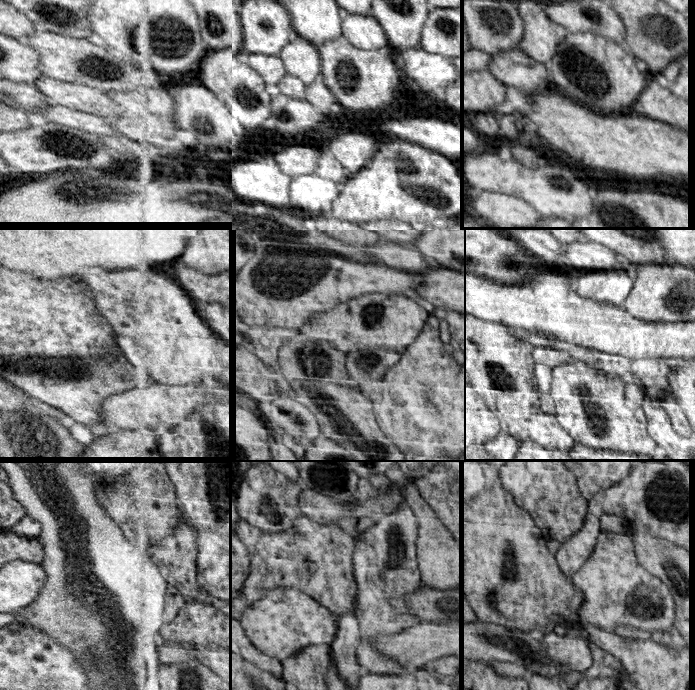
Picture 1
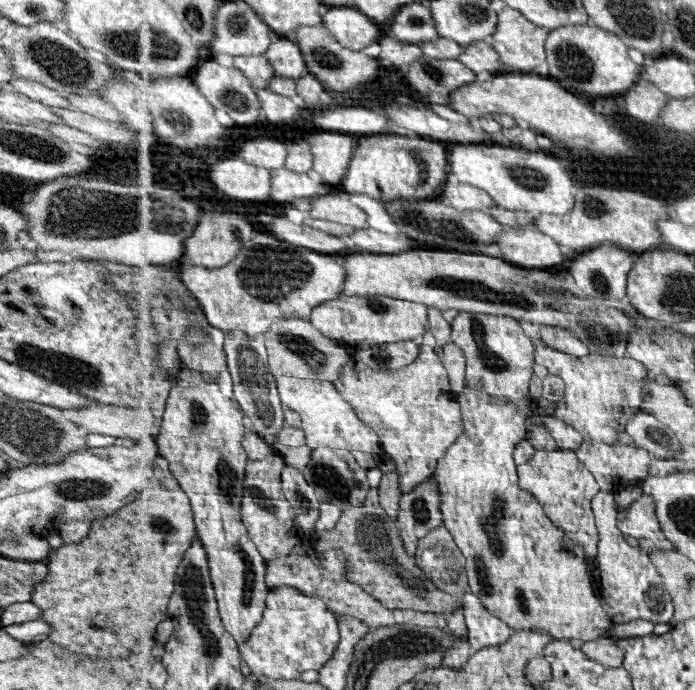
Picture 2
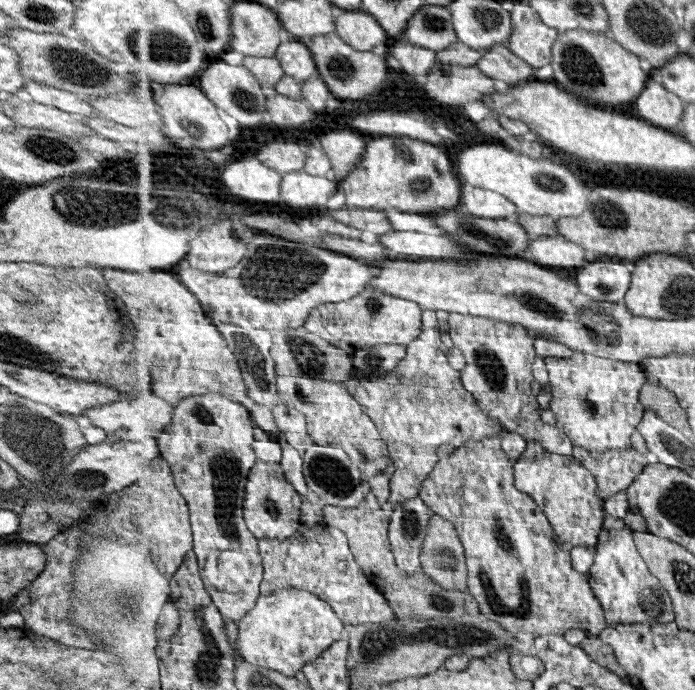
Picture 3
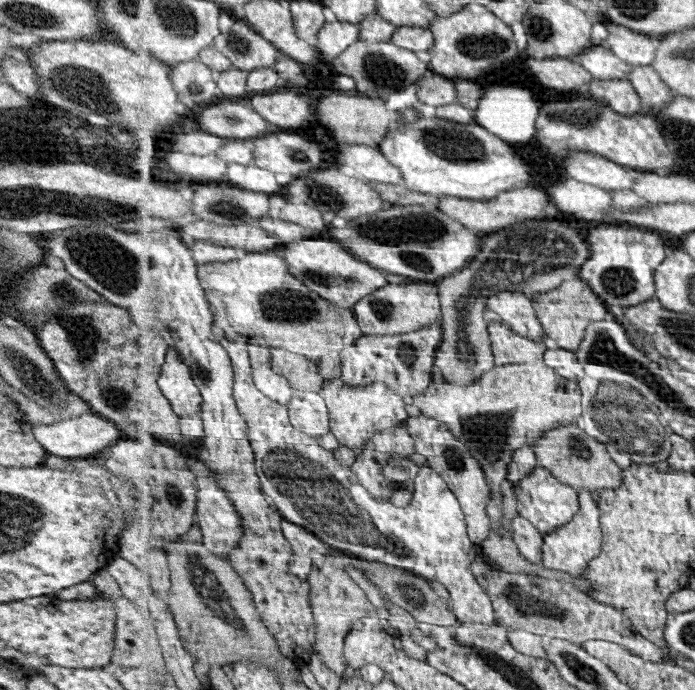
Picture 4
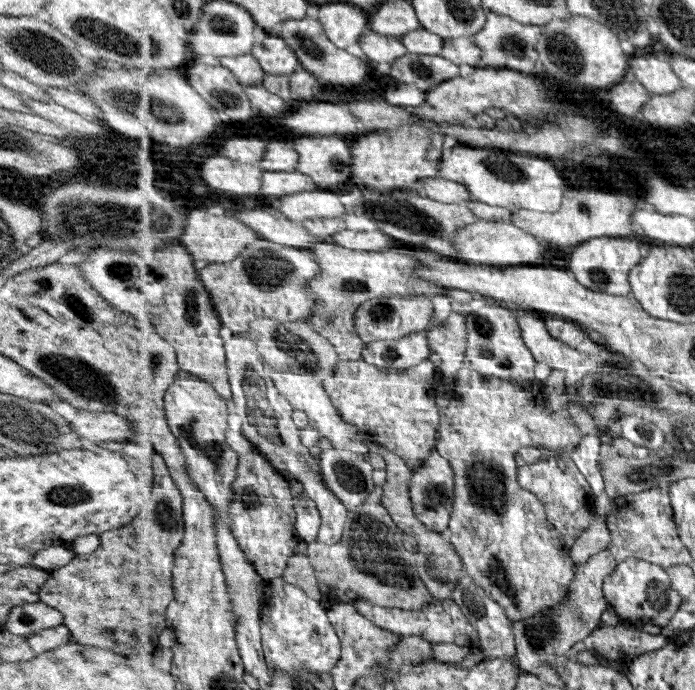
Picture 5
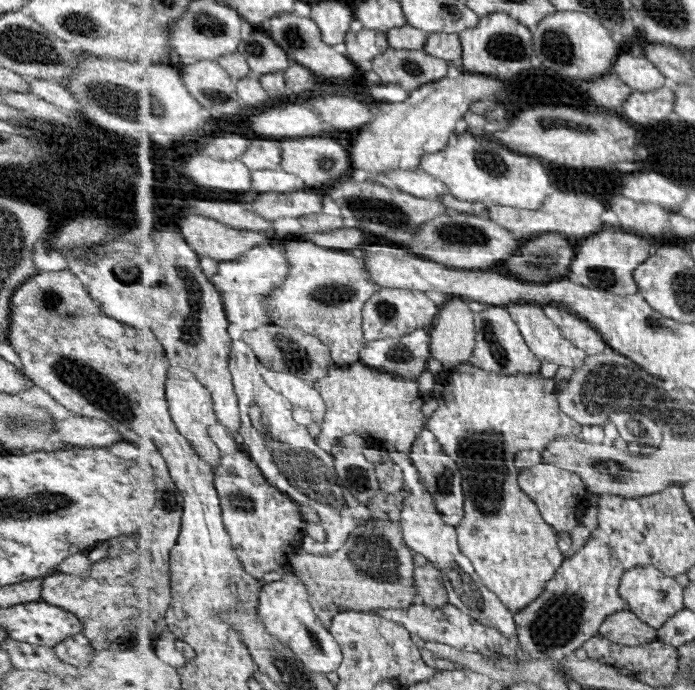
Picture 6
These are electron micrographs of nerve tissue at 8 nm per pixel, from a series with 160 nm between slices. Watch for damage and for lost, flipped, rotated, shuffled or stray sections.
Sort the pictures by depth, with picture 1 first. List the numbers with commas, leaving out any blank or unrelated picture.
1, 3, 2, 5, 6, 4

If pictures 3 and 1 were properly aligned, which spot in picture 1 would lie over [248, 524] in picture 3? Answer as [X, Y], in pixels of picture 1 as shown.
[243, 525]

